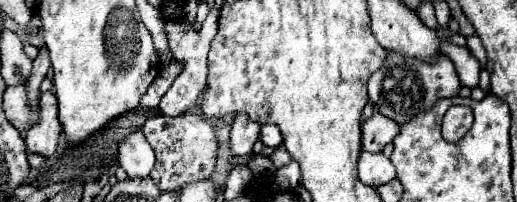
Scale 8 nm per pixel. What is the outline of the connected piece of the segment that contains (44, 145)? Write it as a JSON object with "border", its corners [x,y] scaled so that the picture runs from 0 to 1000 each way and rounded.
{"border":[[[81,465],[77,594],[46,673],[50,743],[77,762],[85,782],[104,772],[116,653],[120,653],[120,634],[116,634],[116,594],[112,594],[108,475],[104,465]]]}

